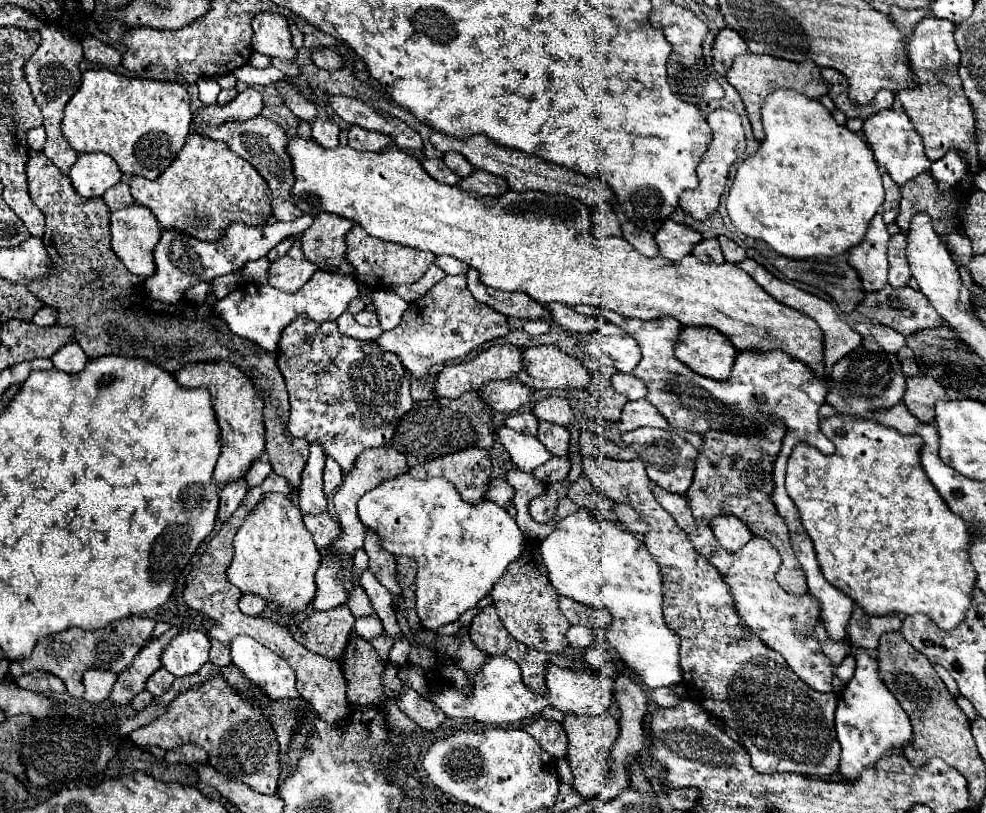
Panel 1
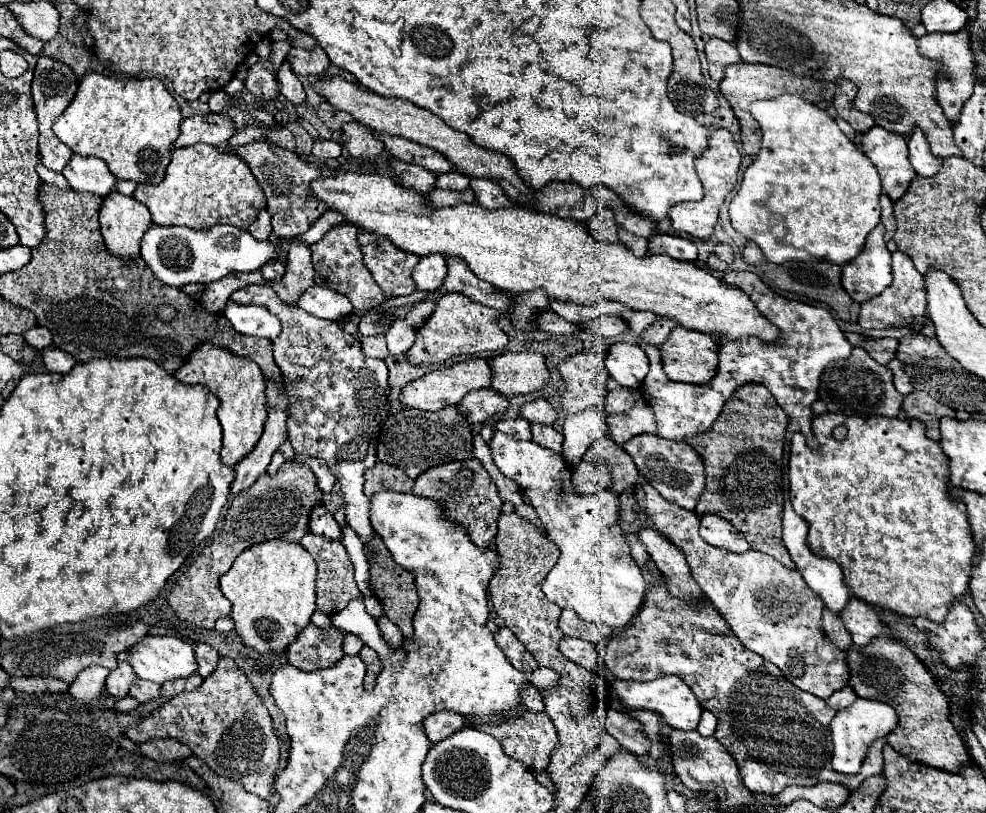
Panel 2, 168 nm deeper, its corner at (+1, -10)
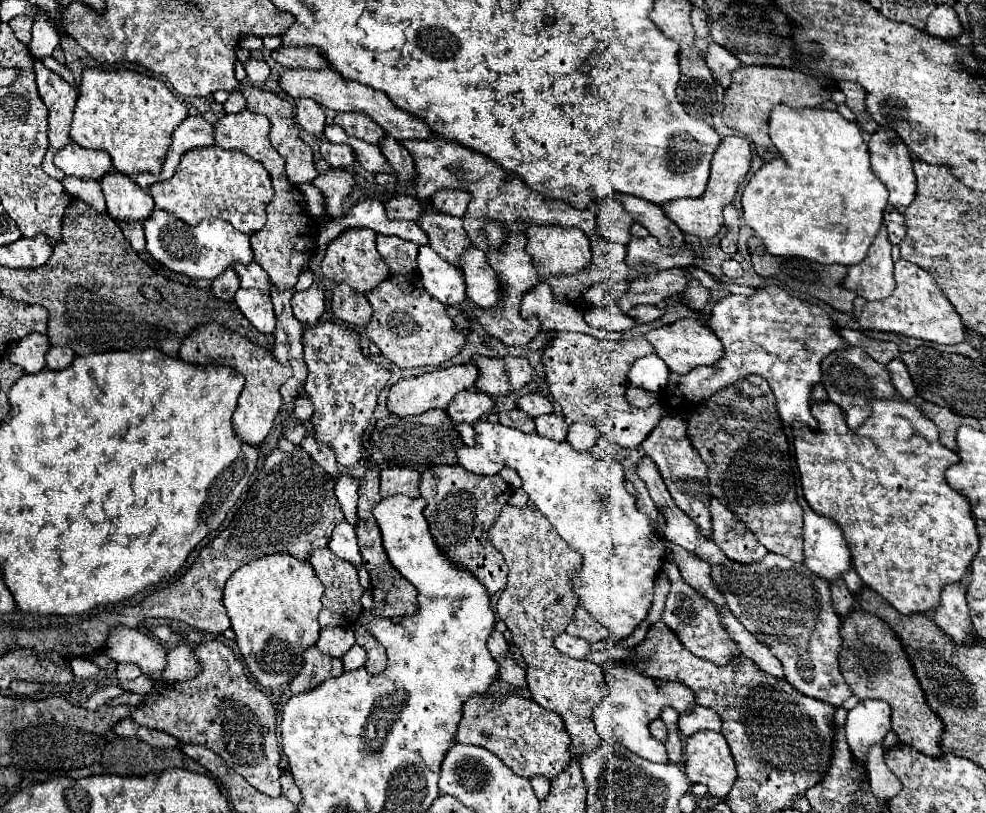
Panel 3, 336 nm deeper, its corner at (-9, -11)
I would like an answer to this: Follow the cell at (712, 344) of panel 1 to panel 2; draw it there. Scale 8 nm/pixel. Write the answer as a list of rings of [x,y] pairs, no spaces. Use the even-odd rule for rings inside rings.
[[[676,326],[668,340],[660,346],[662,360],[664,360],[664,372],[670,380],[676,382],[690,382],[690,384],[702,384],[710,382],[716,376],[718,370],[718,340],[710,338],[708,334],[686,330],[682,326]]]

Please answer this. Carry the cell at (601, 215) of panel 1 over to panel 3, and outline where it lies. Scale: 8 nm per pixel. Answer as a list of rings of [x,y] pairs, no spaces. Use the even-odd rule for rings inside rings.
[[[606,197],[598,203],[598,229],[600,233],[616,243],[630,243],[630,227],[632,227],[632,217],[624,211],[622,203],[618,199]]]

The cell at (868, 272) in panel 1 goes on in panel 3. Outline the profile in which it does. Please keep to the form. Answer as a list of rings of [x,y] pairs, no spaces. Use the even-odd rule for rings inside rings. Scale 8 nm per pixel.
[[[882,225],[868,249],[866,259],[862,259],[862,263],[858,265],[848,267],[848,275],[842,285],[856,291],[866,301],[886,299],[894,291],[894,263],[890,249],[892,245],[886,237],[886,227]]]

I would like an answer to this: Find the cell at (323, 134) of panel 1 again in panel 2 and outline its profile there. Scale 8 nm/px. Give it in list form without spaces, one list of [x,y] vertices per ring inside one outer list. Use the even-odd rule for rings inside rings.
[[[316,140],[312,146],[312,154],[320,160],[328,160],[328,158],[338,158],[342,152],[342,146],[334,140]]]

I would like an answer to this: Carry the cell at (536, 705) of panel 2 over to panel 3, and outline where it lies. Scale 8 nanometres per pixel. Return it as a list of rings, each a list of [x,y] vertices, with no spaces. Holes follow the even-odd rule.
[[[510,651],[506,653],[504,659],[496,659],[498,667],[500,667],[500,679],[502,681],[508,681],[510,685],[516,685],[516,687],[526,687],[526,675],[524,675],[524,669],[518,667],[518,663],[514,663]]]

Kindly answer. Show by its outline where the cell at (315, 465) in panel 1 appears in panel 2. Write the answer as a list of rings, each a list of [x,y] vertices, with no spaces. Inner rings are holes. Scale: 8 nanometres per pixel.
[[[322,502],[318,506],[312,506],[312,514],[308,520],[310,520],[310,532],[314,532],[314,534],[320,534],[320,536],[326,536],[332,540],[338,540],[342,534],[334,516],[326,510],[326,506],[322,506]]]

